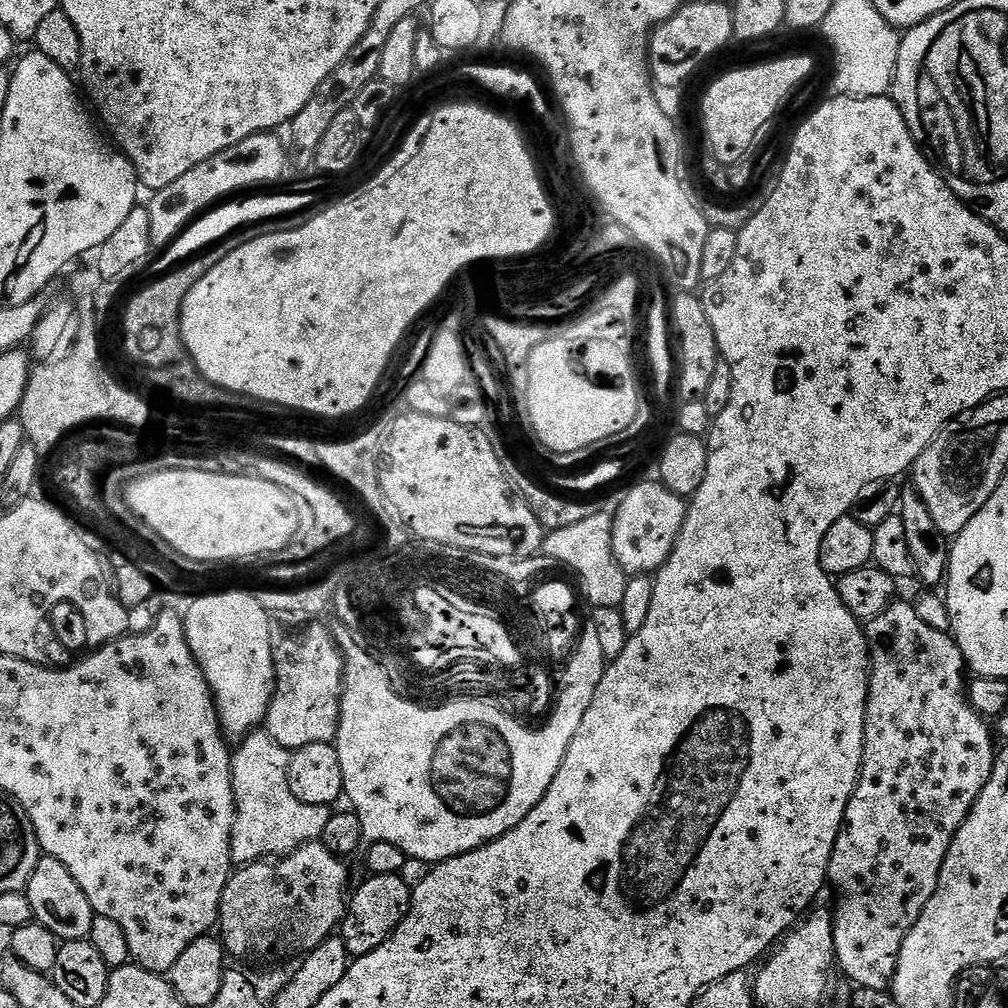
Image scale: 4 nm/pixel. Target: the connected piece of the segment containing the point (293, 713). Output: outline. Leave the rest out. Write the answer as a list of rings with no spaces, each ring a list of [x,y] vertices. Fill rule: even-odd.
[[[308,624],[301,632],[288,632],[285,636],[280,633],[280,630],[273,631],[272,657],[274,658],[274,666],[276,667],[276,687],[272,690],[272,701],[263,722],[263,727],[270,734],[270,738],[274,738],[274,742],[278,742],[282,747],[289,750],[295,750],[302,746],[310,746],[311,744],[333,743],[336,738],[336,731],[340,725],[340,694],[344,691],[344,657],[340,649],[336,647],[336,640],[332,637],[332,628],[324,624]]]

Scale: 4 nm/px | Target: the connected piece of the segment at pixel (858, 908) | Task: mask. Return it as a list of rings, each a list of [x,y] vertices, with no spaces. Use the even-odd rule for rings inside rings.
[[[893,602],[888,609],[878,618],[867,621],[866,635],[868,638],[868,659],[870,671],[868,674],[868,705],[866,706],[866,722],[864,723],[864,757],[860,763],[860,779],[856,781],[856,789],[846,806],[844,825],[836,839],[836,845],[830,858],[827,883],[836,887],[836,908],[832,918],[834,930],[834,950],[836,951],[836,964],[853,980],[856,988],[869,988],[870,990],[889,991],[892,979],[898,966],[898,954],[906,934],[918,922],[922,910],[926,910],[926,902],[938,890],[938,878],[942,874],[942,862],[946,862],[946,854],[966,818],[972,812],[978,794],[986,786],[996,761],[997,745],[992,745],[992,732],[988,729],[989,721],[979,712],[972,709],[966,695],[966,665],[964,656],[956,641],[948,632],[934,630],[934,626],[926,626],[922,618],[918,618],[915,603],[900,604]]]

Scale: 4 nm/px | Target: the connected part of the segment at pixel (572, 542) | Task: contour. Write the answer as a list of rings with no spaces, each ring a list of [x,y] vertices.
[[[598,510],[574,526],[565,526],[562,530],[548,532],[542,545],[543,555],[549,560],[557,560],[570,570],[582,582],[582,590],[593,608],[619,608],[622,594],[626,594],[629,577],[618,566],[612,549],[612,516]]]

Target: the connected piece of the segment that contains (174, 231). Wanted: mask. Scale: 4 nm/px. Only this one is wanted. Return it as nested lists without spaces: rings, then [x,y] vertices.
[[[271,131],[259,132],[250,138],[242,138],[242,142],[238,142],[234,146],[206,158],[206,162],[194,166],[194,170],[186,170],[186,174],[182,174],[182,178],[178,178],[178,182],[170,182],[170,186],[155,192],[151,197],[153,200],[147,201],[146,204],[150,214],[150,234],[152,235],[153,249],[160,250],[171,244],[197,216],[209,211],[217,202],[223,201],[233,194],[243,193],[245,190],[283,181],[286,176],[286,173],[284,173],[286,144],[283,139],[279,140],[276,136],[279,135],[275,131]]]

